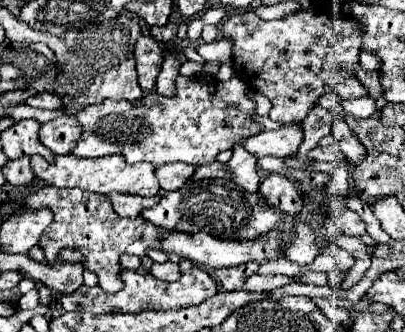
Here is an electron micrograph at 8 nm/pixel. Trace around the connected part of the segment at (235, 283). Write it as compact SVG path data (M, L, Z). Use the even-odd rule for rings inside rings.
M247 262L247 264L239 264L239 266L231 266L231 268L217 268L213 272L213 276L221 284L223 290L241 290L245 278L255 274L257 268L259 268L257 262Z

